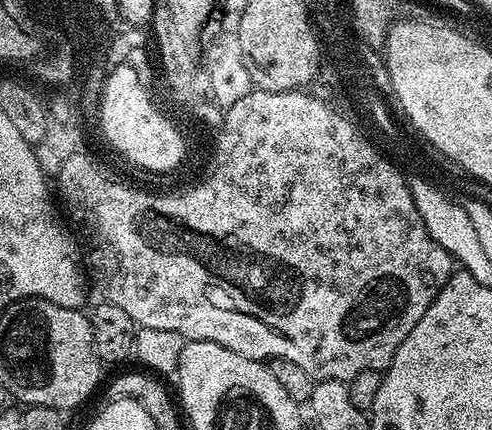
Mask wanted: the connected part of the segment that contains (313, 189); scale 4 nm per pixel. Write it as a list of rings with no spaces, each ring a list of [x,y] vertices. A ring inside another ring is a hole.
[[[292,92],[292,144],[288,142],[278,142],[278,138],[282,138],[280,134],[272,134],[264,130],[264,120],[254,120],[254,116],[244,116],[244,114],[231,114],[229,110],[225,109],[222,114],[224,123],[218,126],[220,139],[218,143],[220,147],[217,155],[214,156],[213,170],[209,172],[208,181],[204,182],[199,188],[191,189],[190,192],[179,194],[177,197],[166,198],[153,198],[147,194],[136,194],[131,190],[121,189],[121,186],[110,184],[100,177],[100,174],[93,170],[93,167],[85,161],[84,157],[68,158],[67,165],[64,165],[64,174],[60,176],[60,182],[64,182],[64,198],[68,198],[68,206],[72,206],[72,214],[76,214],[76,218],[80,218],[80,226],[84,226],[84,234],[88,234],[88,246],[92,246],[92,266],[96,266],[96,278],[100,278],[100,282],[104,282],[104,290],[108,290],[108,297],[104,301],[110,304],[118,304],[118,308],[122,308],[122,312],[126,312],[126,316],[130,316],[130,320],[136,322],[137,327],[145,326],[146,328],[166,328],[166,332],[178,332],[188,342],[213,342],[222,348],[231,348],[234,346],[234,338],[232,338],[232,326],[228,324],[228,320],[220,322],[220,314],[216,312],[216,316],[208,316],[206,314],[206,306],[202,304],[202,312],[200,312],[200,292],[194,292],[194,278],[196,276],[188,276],[188,268],[202,268],[206,274],[210,274],[214,278],[214,282],[204,284],[204,288],[208,292],[214,292],[214,302],[218,304],[218,308],[222,310],[230,310],[230,312],[238,312],[244,316],[250,316],[248,310],[252,312],[252,316],[260,316],[260,320],[264,320],[264,324],[274,326],[274,334],[288,338],[292,342],[286,342],[292,348],[292,358],[290,364],[298,364],[298,368],[302,368],[302,372],[306,372],[314,380],[323,380],[325,378],[336,378],[339,382],[348,382],[355,374],[363,370],[379,370],[383,371],[387,366],[392,363],[394,352],[402,344],[402,340],[406,340],[406,336],[410,332],[410,328],[414,328],[414,324],[422,318],[422,312],[426,312],[426,308],[430,306],[434,300],[434,296],[438,294],[443,288],[446,280],[454,272],[454,263],[450,255],[446,252],[446,248],[442,248],[442,244],[438,244],[438,240],[434,240],[434,236],[430,236],[430,232],[426,232],[426,224],[422,224],[422,216],[418,216],[418,208],[414,204],[414,196],[407,186],[406,178],[398,178],[397,174],[393,173],[390,166],[386,166],[381,162],[380,158],[376,157],[373,153],[375,147],[368,138],[364,139],[354,127],[351,126],[351,121],[342,116],[336,117],[336,114],[330,114],[329,110],[325,110],[324,106],[320,103],[313,102],[310,97],[302,96],[301,93]],[[236,250],[236,258],[228,258],[228,254],[234,253]]]

